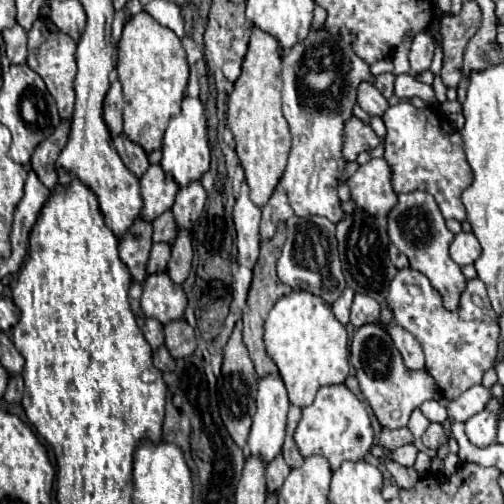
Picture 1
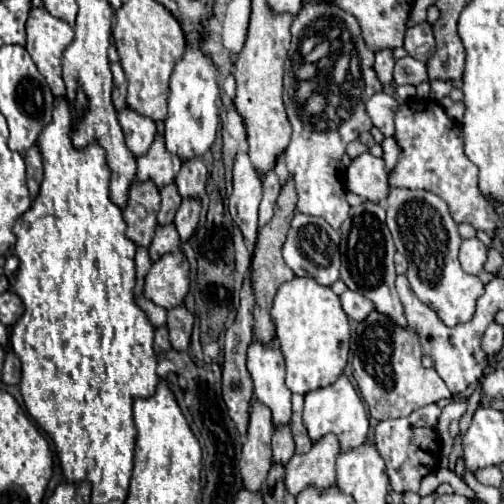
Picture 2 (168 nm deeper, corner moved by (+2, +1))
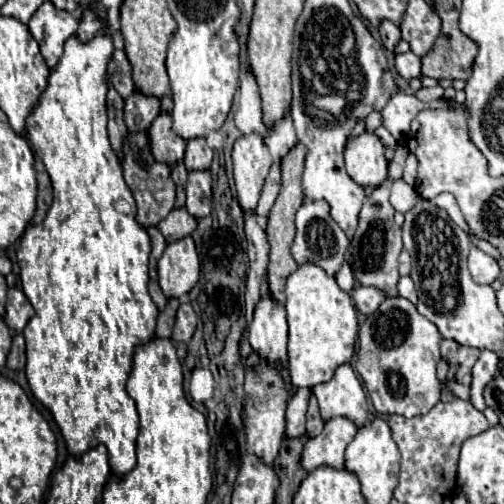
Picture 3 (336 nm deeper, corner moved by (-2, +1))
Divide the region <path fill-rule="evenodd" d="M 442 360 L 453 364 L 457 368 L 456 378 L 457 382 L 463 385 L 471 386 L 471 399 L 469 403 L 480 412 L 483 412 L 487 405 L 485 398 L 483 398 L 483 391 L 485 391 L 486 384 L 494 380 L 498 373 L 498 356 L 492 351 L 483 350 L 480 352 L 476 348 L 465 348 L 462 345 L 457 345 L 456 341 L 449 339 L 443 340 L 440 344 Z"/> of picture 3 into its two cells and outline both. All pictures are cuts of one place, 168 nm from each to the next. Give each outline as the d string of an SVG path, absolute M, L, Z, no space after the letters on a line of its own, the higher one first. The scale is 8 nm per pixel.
M443 340L440 344L442 360L453 364L457 368L457 382L471 386L473 379L472 368L480 356L480 350L476 348L465 348L457 345L456 341Z
M483 350L472 368L473 379L471 381L471 399L469 403L480 412L483 412L487 405L483 398L486 384L494 380L498 373L498 356L492 351Z

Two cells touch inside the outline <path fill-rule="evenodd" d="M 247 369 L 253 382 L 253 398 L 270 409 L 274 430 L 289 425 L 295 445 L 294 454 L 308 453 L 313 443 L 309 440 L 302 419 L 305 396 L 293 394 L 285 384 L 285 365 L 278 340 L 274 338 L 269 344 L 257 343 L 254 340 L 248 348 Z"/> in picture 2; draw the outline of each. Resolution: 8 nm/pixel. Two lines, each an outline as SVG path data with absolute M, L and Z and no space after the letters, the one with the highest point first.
M278 340L269 344L251 343L247 354L247 369L253 382L253 398L268 407L275 429L291 421L291 395L285 384L285 365Z
M300 394L291 395L291 421L289 428L293 437L293 445L295 445L295 455L308 453L313 443L309 440L308 432L303 424L303 403L305 396Z

